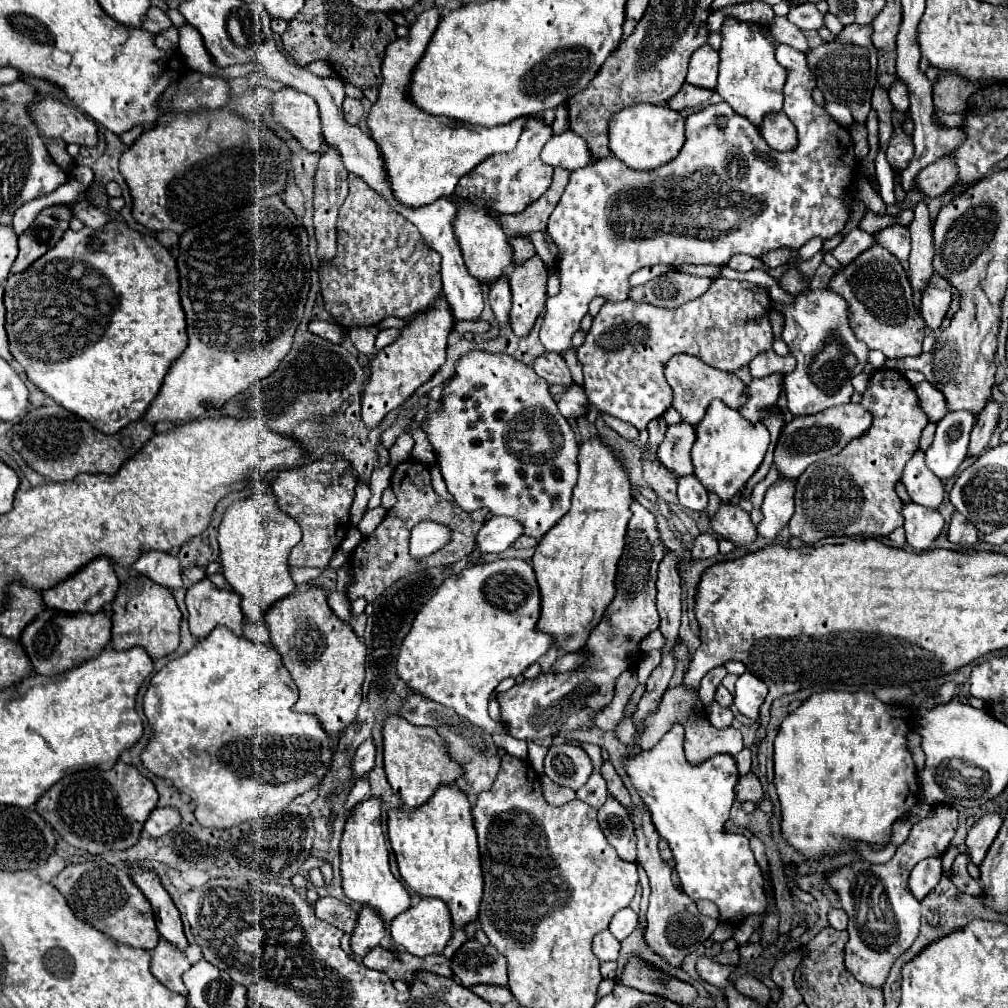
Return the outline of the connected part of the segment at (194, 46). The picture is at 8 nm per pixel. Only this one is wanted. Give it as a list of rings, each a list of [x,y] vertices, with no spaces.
[[[185,23],[179,29],[179,53],[183,55],[183,63],[189,65],[187,69],[203,73],[203,75],[211,75],[211,77],[223,77],[223,79],[245,77],[253,71],[253,65],[237,65],[237,67],[219,69],[219,65],[215,65],[211,55],[207,53],[199,31],[195,31],[189,23]]]

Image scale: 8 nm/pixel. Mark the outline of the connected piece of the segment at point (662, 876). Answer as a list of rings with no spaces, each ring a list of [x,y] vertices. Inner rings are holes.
[[[631,807],[629,809],[631,821],[635,825],[635,837],[637,837],[637,861],[643,865],[643,869],[649,875],[649,883],[651,883],[651,897],[649,897],[649,909],[647,909],[647,931],[645,931],[645,939],[649,943],[649,947],[663,955],[665,959],[669,959],[671,965],[681,965],[681,961],[685,959],[685,955],[689,955],[691,951],[695,951],[705,939],[711,937],[711,933],[717,927],[717,921],[711,917],[705,917],[697,911],[697,905],[683,895],[683,891],[673,887],[671,881],[671,867],[667,863],[661,861],[659,857],[659,833],[651,823],[651,813],[647,809],[637,809]]]

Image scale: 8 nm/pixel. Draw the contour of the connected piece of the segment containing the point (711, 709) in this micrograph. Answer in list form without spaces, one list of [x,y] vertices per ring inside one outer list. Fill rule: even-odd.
[[[713,701],[713,703],[707,707],[707,719],[709,719],[709,723],[711,723],[713,727],[717,727],[717,729],[727,729],[727,727],[731,727],[731,723],[733,723],[733,713],[731,713],[729,709],[721,707],[717,701]]]

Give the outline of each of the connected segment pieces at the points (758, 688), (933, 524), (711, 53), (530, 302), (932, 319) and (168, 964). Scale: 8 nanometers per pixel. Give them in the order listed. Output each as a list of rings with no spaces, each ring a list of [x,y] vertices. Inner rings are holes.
[[[749,671],[743,673],[735,683],[735,707],[749,719],[757,719],[765,695],[767,695],[765,683],[751,675]]]
[[[915,503],[903,505],[903,517],[905,517],[903,527],[905,527],[907,543],[919,551],[927,549],[945,525],[939,511],[927,509],[927,507],[915,505]]]
[[[701,45],[689,61],[689,73],[687,73],[687,83],[705,87],[705,89],[715,89],[717,83],[717,65],[719,65],[719,55],[713,47]]]
[[[539,255],[515,265],[509,273],[509,285],[513,295],[511,329],[517,337],[525,337],[545,307],[547,299],[547,267]]]
[[[927,287],[927,291],[923,291],[923,299],[921,299],[921,317],[925,319],[927,327],[931,329],[939,329],[939,325],[943,323],[949,305],[951,305],[953,293],[947,289],[939,289],[939,287]]]
[[[165,939],[159,941],[159,945],[151,951],[151,973],[171,991],[187,997],[187,989],[183,985],[183,973],[189,969],[189,961],[185,953],[177,951],[171,943]]]

